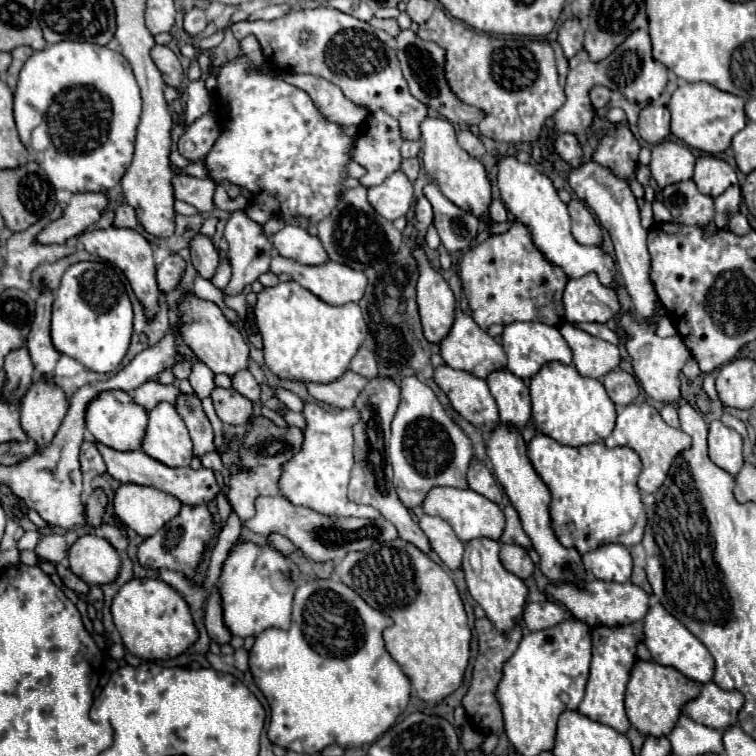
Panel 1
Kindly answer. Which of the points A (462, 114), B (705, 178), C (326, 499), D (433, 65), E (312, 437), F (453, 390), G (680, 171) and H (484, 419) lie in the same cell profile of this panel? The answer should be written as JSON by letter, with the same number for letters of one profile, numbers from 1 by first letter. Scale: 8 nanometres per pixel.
{"A":1,"B":2,"C":3,"D":1,"E":3,"F":4,"G":5,"H":4}

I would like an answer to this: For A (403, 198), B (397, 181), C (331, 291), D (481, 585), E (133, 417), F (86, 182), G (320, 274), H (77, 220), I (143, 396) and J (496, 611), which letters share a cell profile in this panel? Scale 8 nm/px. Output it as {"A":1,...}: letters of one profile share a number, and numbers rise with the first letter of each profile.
{"A":1,"B":1,"C":2,"D":3,"E":4,"F":5,"G":2,"H":6,"I":7,"J":3}

